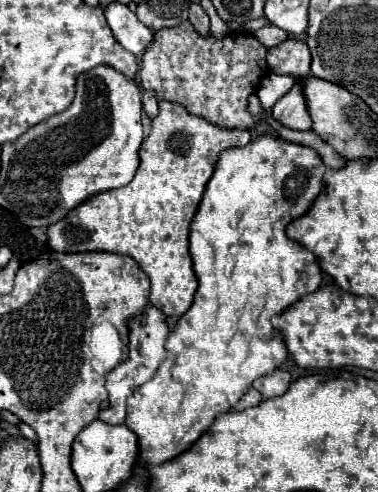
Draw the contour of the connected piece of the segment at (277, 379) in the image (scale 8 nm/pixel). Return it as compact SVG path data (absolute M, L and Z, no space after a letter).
M274 370L274 374L270 376L264 376L264 378L258 378L254 382L254 388L262 394L264 400L268 398L276 398L276 396L282 396L290 386L290 374L286 370Z

